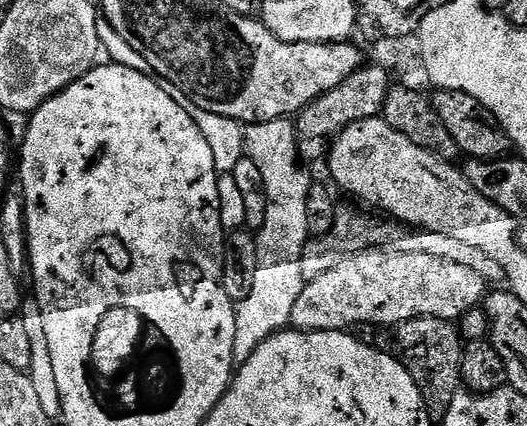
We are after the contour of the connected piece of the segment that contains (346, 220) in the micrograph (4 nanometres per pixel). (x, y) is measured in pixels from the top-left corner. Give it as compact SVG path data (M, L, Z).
M344 207L337 210L334 225L326 235L309 238L308 243L304 246L300 258L302 277L306 283L312 281L322 273L330 271L337 260L373 248L383 248L389 253L402 253L406 256L410 253L422 253L447 259L452 263L473 269L487 284L494 287L503 286L506 281L502 265L499 265L498 261L492 260L482 249L475 248L474 245L463 244L462 241L446 237L445 234L434 234L421 228L413 228L397 220L378 221L354 209L344 209Z

